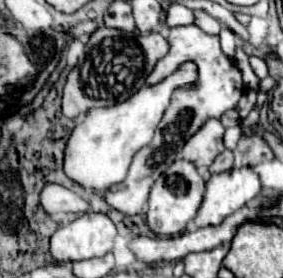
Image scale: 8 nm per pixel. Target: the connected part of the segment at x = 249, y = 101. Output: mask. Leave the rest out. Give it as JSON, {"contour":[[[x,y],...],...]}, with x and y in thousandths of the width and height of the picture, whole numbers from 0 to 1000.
{"contour":[[[894,324],[866,327],[866,338],[845,360],[834,396],[852,428],[866,424],[880,403],[901,385],[908,367],[908,331]]]}

